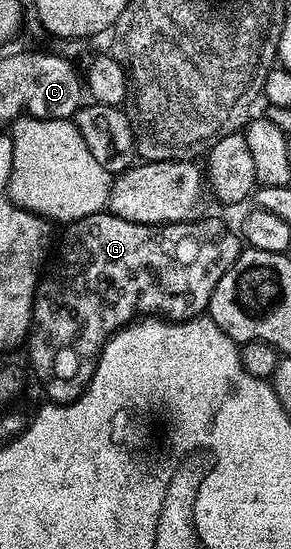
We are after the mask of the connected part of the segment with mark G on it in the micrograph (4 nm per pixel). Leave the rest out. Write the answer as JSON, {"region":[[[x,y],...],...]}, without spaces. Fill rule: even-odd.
{"region":[[[101,213],[98,215],[87,215],[84,219],[78,219],[67,228],[64,235],[64,248],[60,251],[60,256],[56,259],[56,264],[52,267],[52,272],[45,274],[39,285],[36,287],[36,300],[32,306],[32,330],[28,332],[26,348],[28,347],[28,359],[32,362],[32,371],[40,378],[40,383],[44,386],[47,398],[53,403],[73,403],[77,397],[88,387],[88,382],[92,380],[92,374],[96,368],[96,358],[104,348],[104,342],[117,331],[128,326],[129,323],[139,320],[141,317],[159,317],[169,321],[179,321],[182,319],[194,319],[198,315],[203,315],[208,310],[208,302],[214,293],[214,285],[222,281],[222,273],[234,265],[234,261],[240,256],[242,250],[242,239],[235,230],[232,230],[224,223],[220,217],[205,217],[196,223],[161,223],[159,227],[146,225],[145,223],[135,223],[119,219],[117,215],[111,213]]]}

